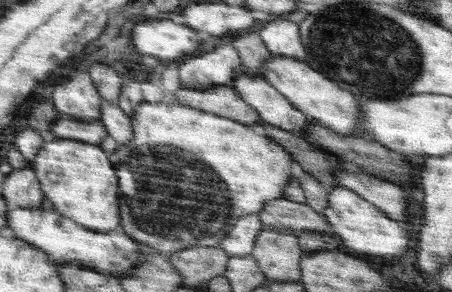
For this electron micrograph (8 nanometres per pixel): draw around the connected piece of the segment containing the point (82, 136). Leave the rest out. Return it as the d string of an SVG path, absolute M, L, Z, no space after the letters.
M60 116L52 125L51 133L60 139L70 139L99 145L108 136L106 126L98 120L76 120Z

